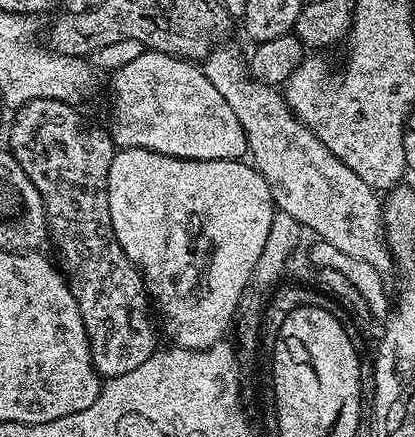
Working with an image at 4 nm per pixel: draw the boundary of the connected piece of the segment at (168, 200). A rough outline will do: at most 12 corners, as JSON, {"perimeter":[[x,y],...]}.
{"perimeter":[[132,146],[111,224],[178,347],[234,325],[275,213],[245,160]]}

